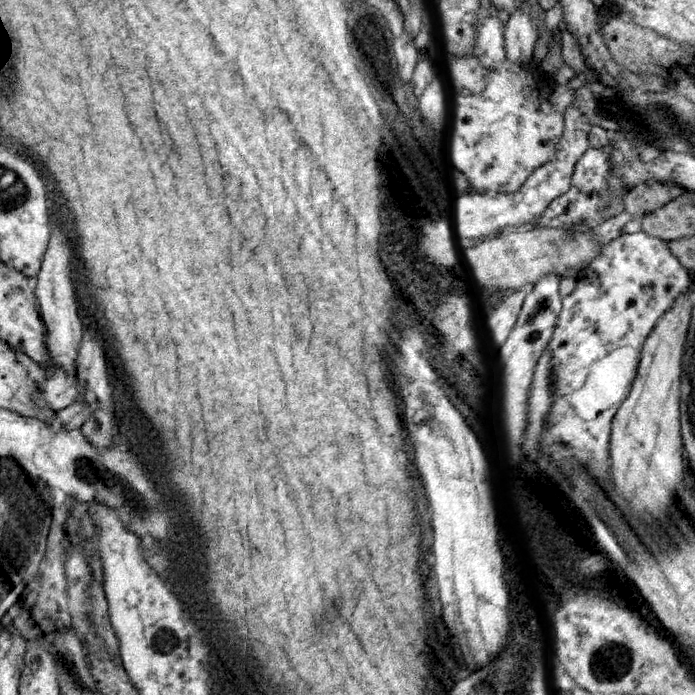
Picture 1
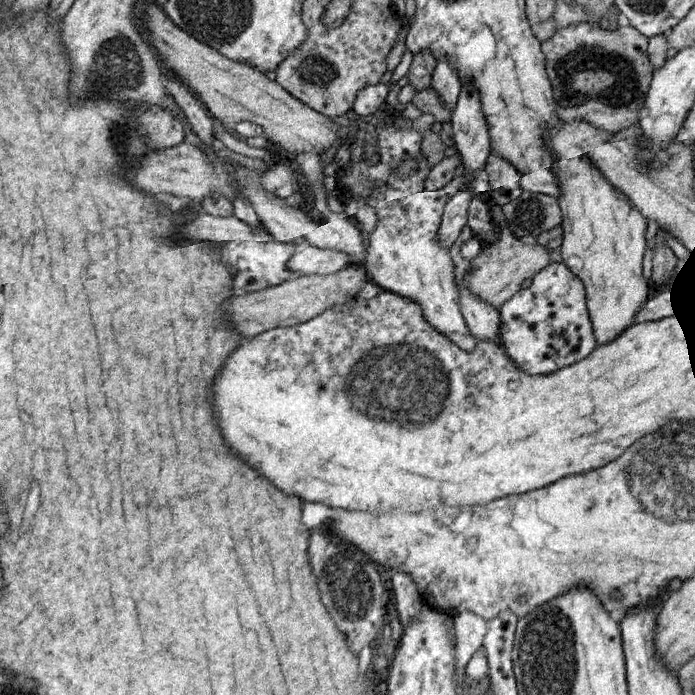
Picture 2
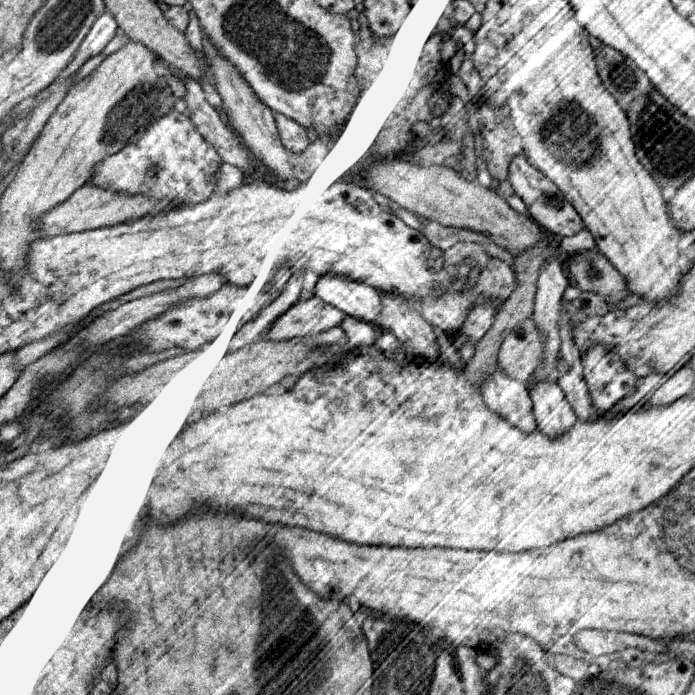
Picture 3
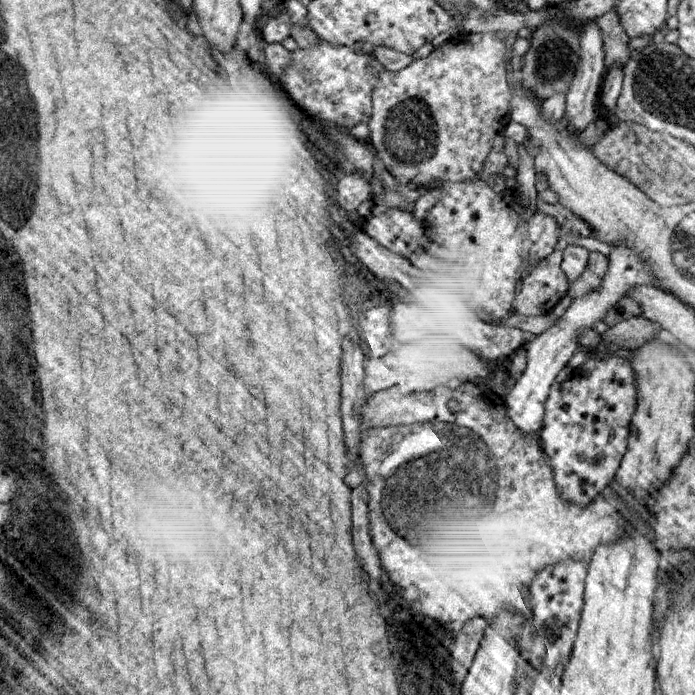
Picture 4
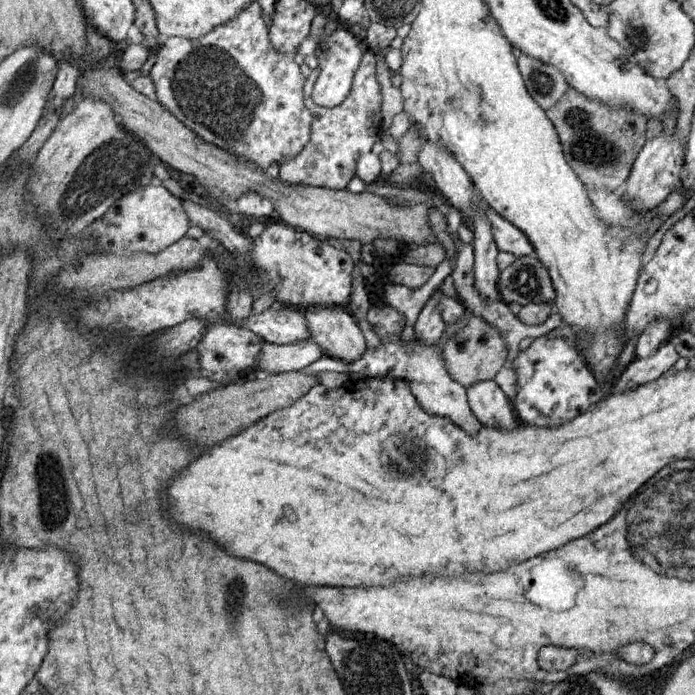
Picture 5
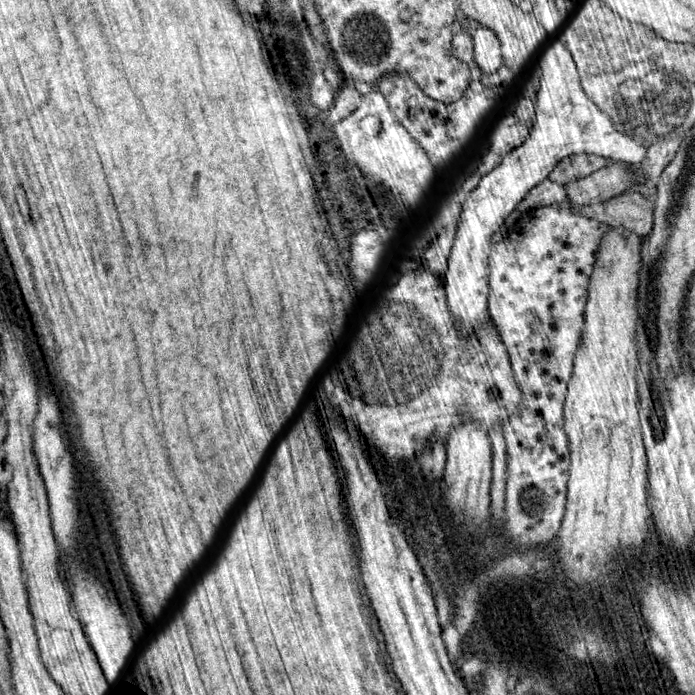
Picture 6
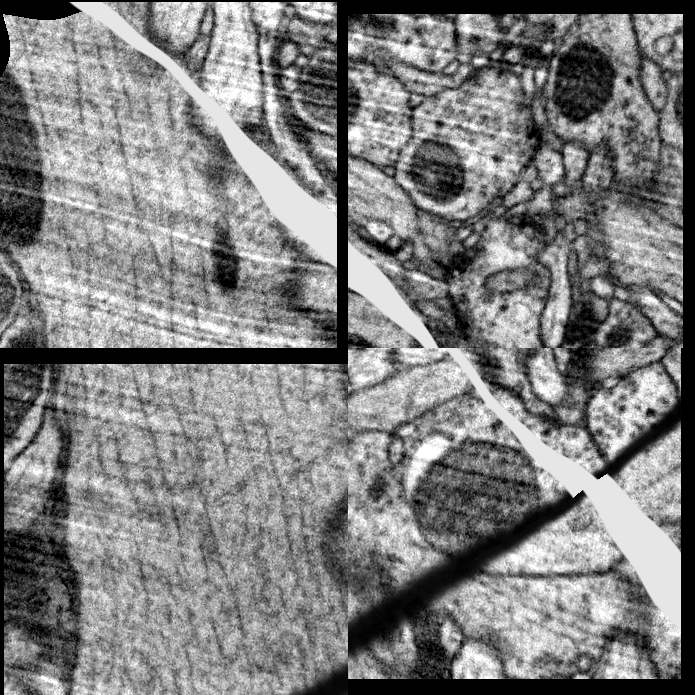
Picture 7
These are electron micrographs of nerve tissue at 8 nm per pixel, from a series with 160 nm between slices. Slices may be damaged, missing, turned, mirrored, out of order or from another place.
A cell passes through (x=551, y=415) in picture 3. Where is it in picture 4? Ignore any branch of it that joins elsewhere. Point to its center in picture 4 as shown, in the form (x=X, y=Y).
(x=494, y=344)

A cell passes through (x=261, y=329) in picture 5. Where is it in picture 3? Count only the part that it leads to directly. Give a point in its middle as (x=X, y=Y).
(x=353, y=298)

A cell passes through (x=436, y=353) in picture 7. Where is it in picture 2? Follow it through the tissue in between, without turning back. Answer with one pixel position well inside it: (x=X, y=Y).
(x=307, y=261)

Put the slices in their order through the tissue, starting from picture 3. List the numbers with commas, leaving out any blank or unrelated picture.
3, 5, 2, 7, 4, 6, 1

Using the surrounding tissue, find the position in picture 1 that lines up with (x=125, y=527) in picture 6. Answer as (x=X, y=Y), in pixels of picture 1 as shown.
(x=167, y=537)

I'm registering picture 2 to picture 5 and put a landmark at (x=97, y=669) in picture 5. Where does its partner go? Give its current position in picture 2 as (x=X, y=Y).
(x=71, y=562)

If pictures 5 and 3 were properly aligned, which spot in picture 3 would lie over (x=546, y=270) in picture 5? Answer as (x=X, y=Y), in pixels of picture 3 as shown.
(x=610, y=256)

